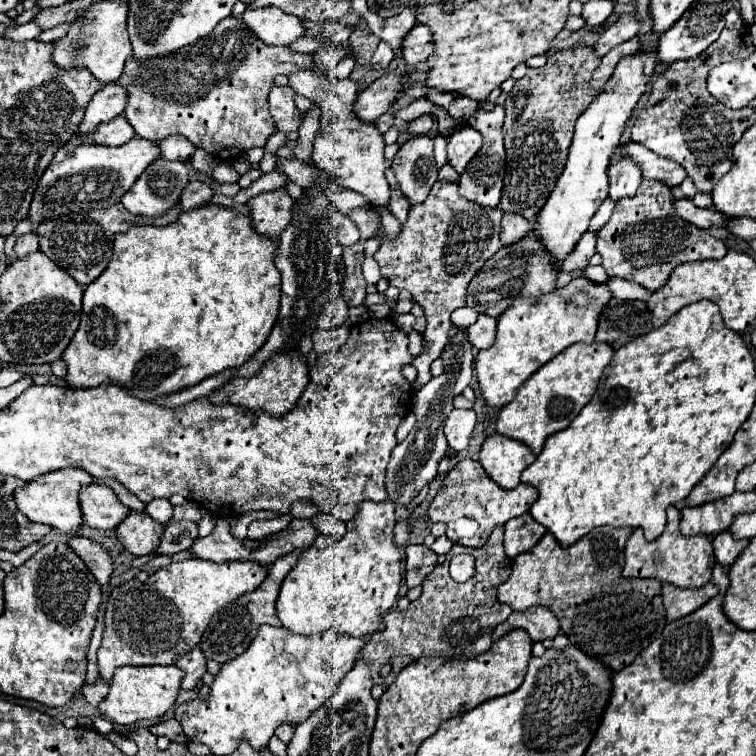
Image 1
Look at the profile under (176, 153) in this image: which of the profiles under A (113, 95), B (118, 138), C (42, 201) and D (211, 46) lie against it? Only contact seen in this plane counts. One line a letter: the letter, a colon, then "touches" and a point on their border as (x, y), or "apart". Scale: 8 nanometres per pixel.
A: apart
B: apart
C: touches (159, 149)
D: touches (180, 135)

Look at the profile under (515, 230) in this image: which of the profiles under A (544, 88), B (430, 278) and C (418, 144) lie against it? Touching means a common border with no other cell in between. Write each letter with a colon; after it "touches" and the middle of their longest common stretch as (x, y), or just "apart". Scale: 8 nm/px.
A: touches (519, 214)
B: touches (500, 230)
C: apart

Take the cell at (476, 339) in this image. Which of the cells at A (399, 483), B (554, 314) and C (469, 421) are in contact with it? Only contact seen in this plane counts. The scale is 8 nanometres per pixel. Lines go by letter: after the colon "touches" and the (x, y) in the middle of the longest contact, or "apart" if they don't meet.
A: touches (468, 338)
B: touches (494, 338)
C: apart

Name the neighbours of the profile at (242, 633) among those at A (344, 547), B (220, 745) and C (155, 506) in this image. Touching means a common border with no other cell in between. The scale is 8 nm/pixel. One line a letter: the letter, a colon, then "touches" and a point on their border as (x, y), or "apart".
A: touches (279, 590)
B: touches (252, 640)
C: apart

